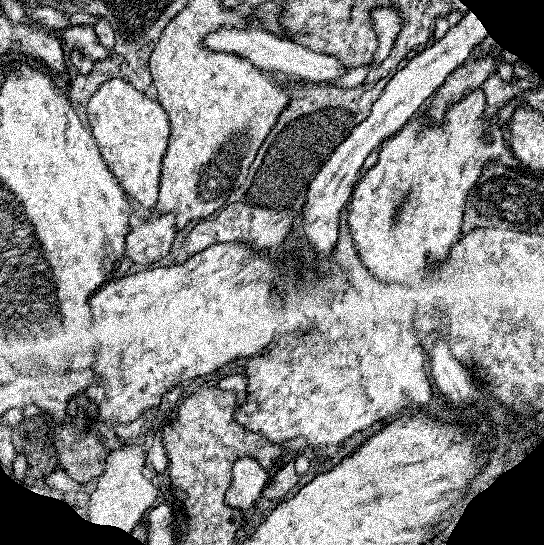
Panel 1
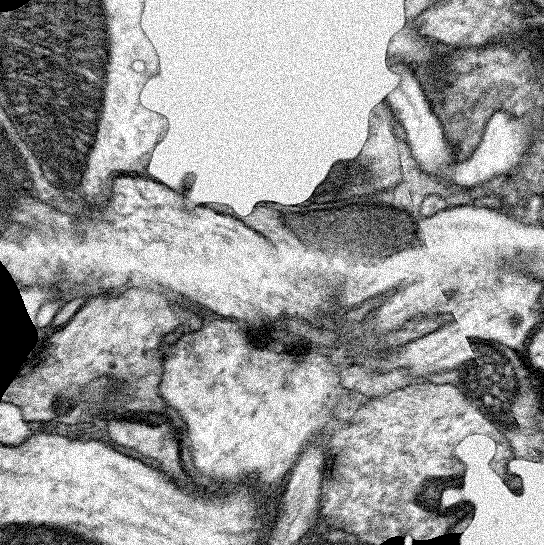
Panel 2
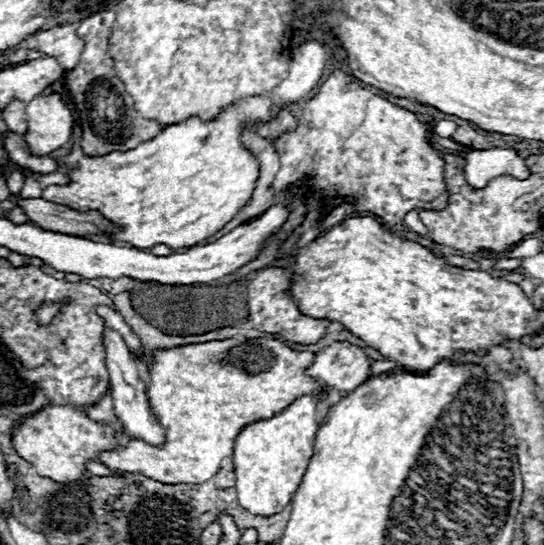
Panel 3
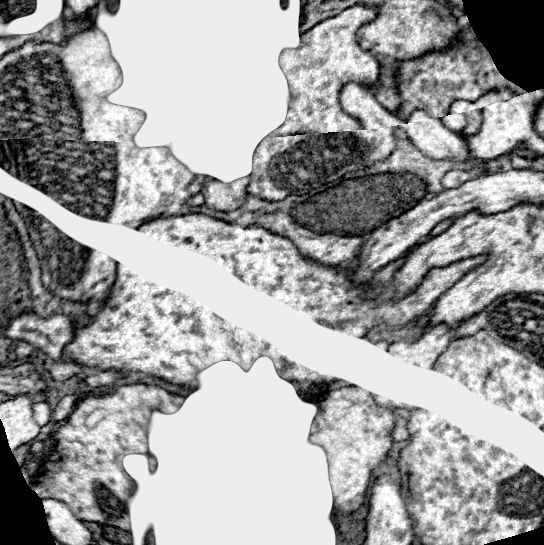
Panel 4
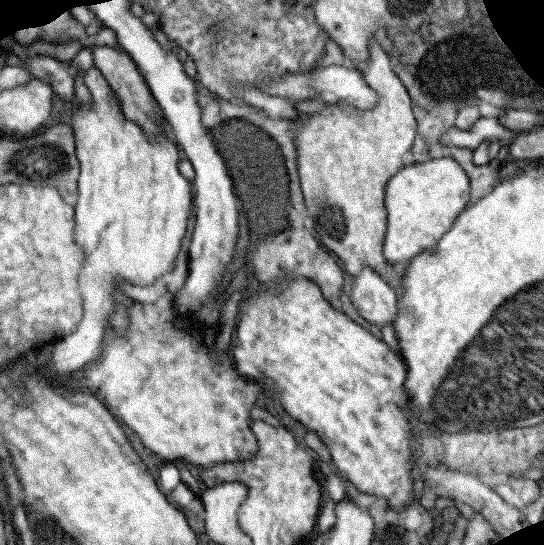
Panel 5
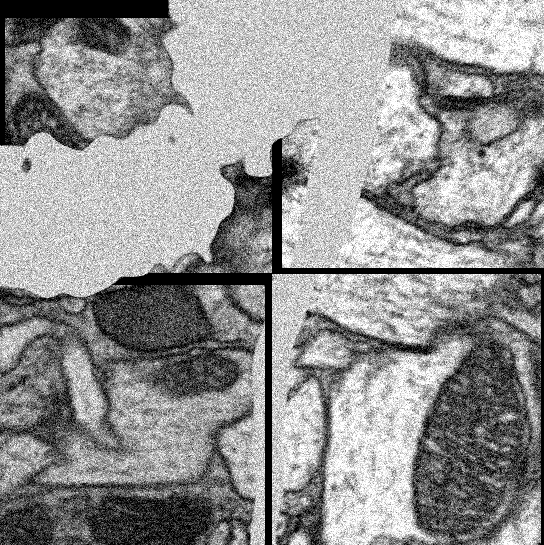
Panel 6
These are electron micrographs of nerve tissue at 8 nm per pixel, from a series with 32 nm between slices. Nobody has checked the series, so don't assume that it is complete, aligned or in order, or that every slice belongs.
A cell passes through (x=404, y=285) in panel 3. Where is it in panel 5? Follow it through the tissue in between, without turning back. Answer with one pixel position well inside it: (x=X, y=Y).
(x=332, y=374)

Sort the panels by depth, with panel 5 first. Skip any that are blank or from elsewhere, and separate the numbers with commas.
5, 3, 1, 6, 2, 4

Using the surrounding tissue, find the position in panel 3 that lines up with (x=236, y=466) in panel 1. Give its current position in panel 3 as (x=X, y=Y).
(x=484, y=183)

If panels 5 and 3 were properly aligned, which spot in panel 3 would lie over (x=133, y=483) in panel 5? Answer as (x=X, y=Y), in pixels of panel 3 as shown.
(x=443, y=96)

